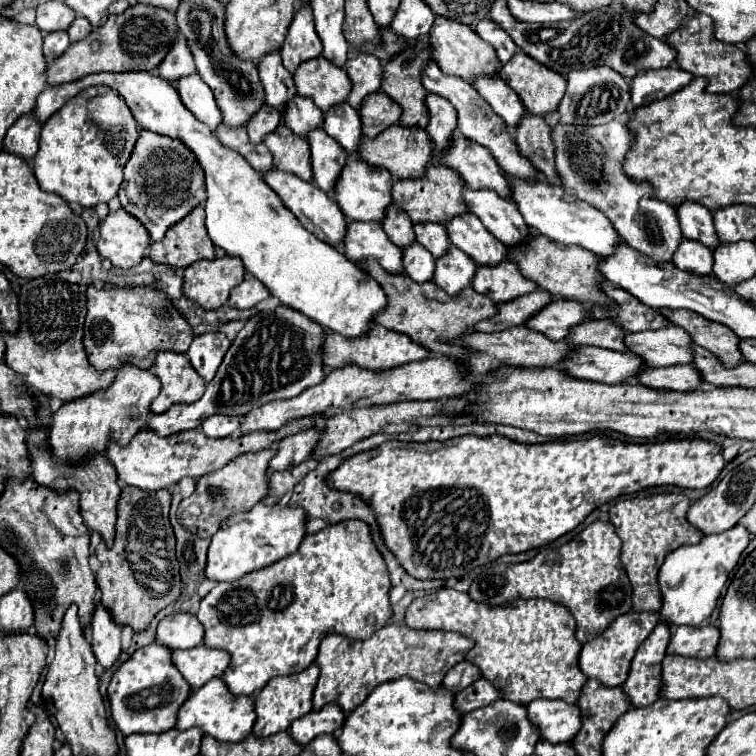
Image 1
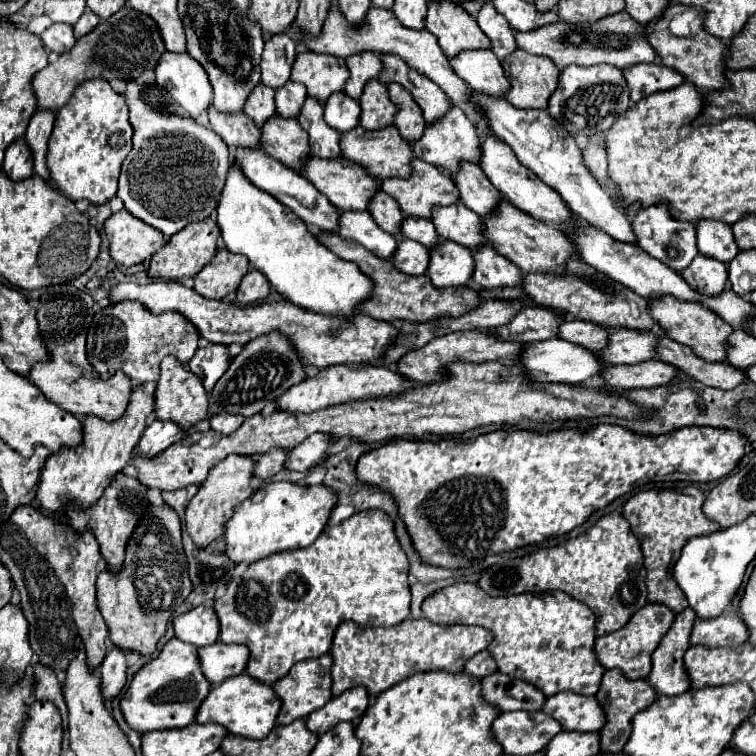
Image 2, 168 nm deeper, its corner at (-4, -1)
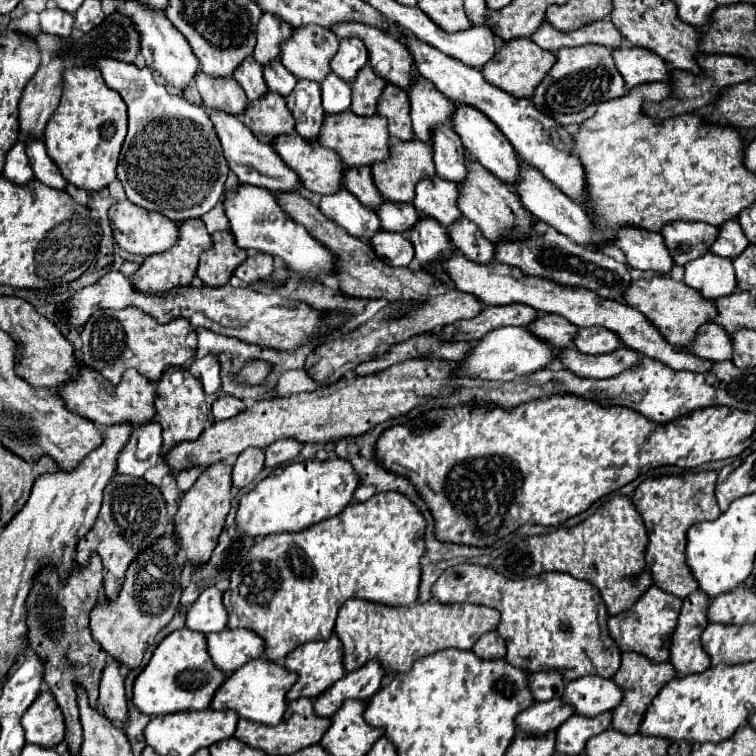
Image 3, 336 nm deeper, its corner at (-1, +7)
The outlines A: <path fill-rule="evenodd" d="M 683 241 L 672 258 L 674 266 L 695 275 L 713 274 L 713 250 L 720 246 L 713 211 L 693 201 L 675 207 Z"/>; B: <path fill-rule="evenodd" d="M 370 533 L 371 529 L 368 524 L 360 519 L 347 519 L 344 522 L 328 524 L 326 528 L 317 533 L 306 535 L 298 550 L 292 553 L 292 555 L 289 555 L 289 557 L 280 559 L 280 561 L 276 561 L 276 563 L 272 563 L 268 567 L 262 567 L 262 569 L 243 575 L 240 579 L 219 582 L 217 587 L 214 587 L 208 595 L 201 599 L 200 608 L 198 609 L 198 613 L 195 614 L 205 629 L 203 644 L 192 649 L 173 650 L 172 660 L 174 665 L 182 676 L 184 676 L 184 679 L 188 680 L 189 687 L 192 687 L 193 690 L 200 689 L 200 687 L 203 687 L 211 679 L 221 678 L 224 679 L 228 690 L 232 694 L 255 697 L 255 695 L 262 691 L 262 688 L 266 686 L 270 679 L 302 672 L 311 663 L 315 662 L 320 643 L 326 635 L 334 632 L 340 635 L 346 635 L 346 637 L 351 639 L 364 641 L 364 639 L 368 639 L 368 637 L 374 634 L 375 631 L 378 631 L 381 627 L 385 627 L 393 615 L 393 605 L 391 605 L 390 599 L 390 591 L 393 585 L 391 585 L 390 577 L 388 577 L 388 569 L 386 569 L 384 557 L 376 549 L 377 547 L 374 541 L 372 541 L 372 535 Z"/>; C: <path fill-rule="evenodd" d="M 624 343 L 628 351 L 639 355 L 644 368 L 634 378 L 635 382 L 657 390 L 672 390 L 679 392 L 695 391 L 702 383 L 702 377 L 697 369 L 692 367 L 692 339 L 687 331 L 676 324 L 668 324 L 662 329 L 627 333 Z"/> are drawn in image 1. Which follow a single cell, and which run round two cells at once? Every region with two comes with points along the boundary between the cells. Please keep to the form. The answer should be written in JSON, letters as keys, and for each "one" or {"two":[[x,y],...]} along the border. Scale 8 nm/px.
{"A":{"two":[[683,238],[701,242],[712,250]]},"B":{"two":[[202,644],[223,649],[230,655],[229,663],[221,677]]},"C":{"two":[[690,364],[682,363],[661,367],[644,366]]}}

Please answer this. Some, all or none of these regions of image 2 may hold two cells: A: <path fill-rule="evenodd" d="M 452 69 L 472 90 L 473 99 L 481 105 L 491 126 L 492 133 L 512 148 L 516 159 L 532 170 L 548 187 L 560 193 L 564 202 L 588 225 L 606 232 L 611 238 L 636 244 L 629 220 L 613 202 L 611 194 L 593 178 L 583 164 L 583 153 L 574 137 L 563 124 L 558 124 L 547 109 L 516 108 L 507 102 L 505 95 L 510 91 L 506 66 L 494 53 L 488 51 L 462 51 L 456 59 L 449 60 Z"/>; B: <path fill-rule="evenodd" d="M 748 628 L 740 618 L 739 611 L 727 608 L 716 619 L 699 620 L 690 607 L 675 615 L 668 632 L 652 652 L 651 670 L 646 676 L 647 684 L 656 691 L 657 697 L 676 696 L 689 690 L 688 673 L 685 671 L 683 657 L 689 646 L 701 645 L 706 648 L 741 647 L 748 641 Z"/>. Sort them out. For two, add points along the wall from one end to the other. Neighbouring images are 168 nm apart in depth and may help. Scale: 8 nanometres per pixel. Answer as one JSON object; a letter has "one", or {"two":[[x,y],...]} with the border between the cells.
{"A":{"two":[[474,93],[478,92],[490,98],[504,99]]},"B":{"two":[[697,619],[692,624],[688,633],[688,642],[691,645]]}}

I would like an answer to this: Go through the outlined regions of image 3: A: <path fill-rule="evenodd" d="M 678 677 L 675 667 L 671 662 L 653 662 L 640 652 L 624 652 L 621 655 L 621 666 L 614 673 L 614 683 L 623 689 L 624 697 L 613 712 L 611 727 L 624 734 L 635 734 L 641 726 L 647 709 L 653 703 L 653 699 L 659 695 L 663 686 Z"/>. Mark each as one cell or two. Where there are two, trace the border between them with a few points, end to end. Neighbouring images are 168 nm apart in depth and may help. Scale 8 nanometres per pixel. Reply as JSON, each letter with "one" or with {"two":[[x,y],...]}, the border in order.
{"A":"one"}

